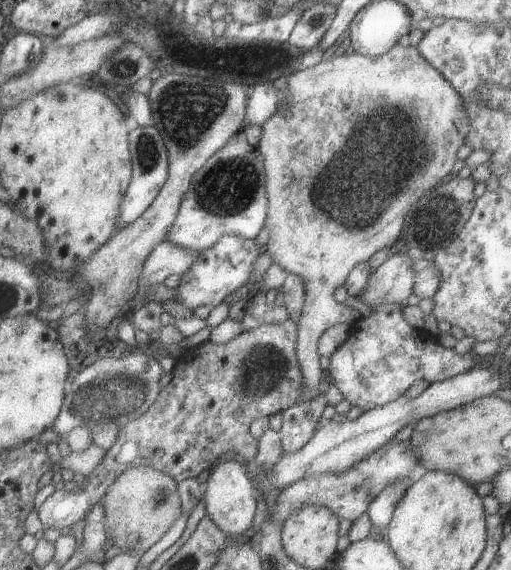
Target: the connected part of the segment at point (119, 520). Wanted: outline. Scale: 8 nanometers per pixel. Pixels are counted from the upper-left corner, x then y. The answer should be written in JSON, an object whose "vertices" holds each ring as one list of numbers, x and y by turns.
{"vertices":[[139,466,125,471,117,478,107,495,103,499,106,513,106,532,111,539,110,544,119,547,122,551,148,552,171,529,173,522,181,515,179,509,179,495,177,495,177,481,170,475,151,466]]}

